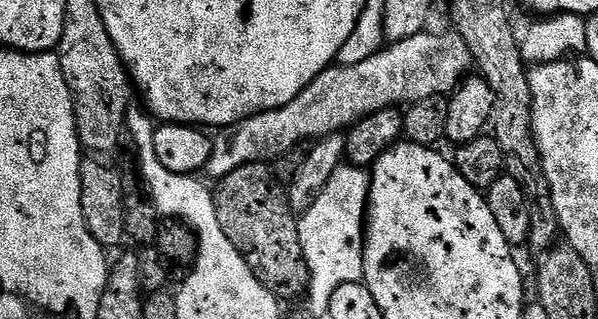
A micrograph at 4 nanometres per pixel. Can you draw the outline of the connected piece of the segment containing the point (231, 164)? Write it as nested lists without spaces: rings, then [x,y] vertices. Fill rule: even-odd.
[[[426,30],[402,40],[394,40],[388,46],[382,47],[381,51],[375,55],[364,59],[363,62],[357,62],[354,65],[330,66],[324,72],[319,73],[300,94],[291,98],[287,106],[260,112],[241,121],[240,124],[233,125],[232,128],[220,129],[213,136],[211,158],[207,158],[204,175],[210,181],[220,182],[223,178],[227,178],[227,174],[231,174],[231,170],[239,170],[239,166],[276,162],[292,148],[304,145],[306,143],[304,140],[316,142],[324,136],[344,133],[363,118],[379,110],[401,108],[432,96],[448,97],[453,89],[470,75],[475,63],[471,50],[467,50],[467,42],[463,42],[463,38],[458,36],[456,31],[448,30],[449,32],[443,33],[442,36],[433,31]]]

